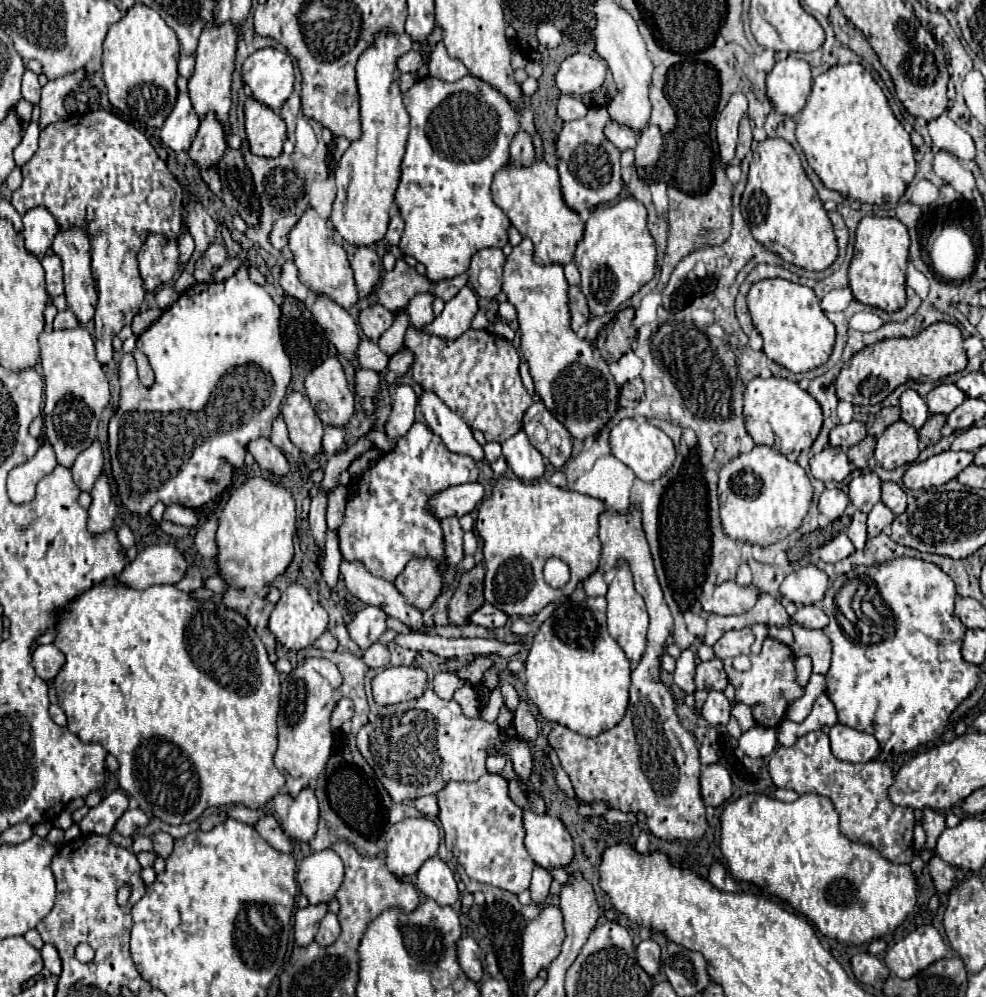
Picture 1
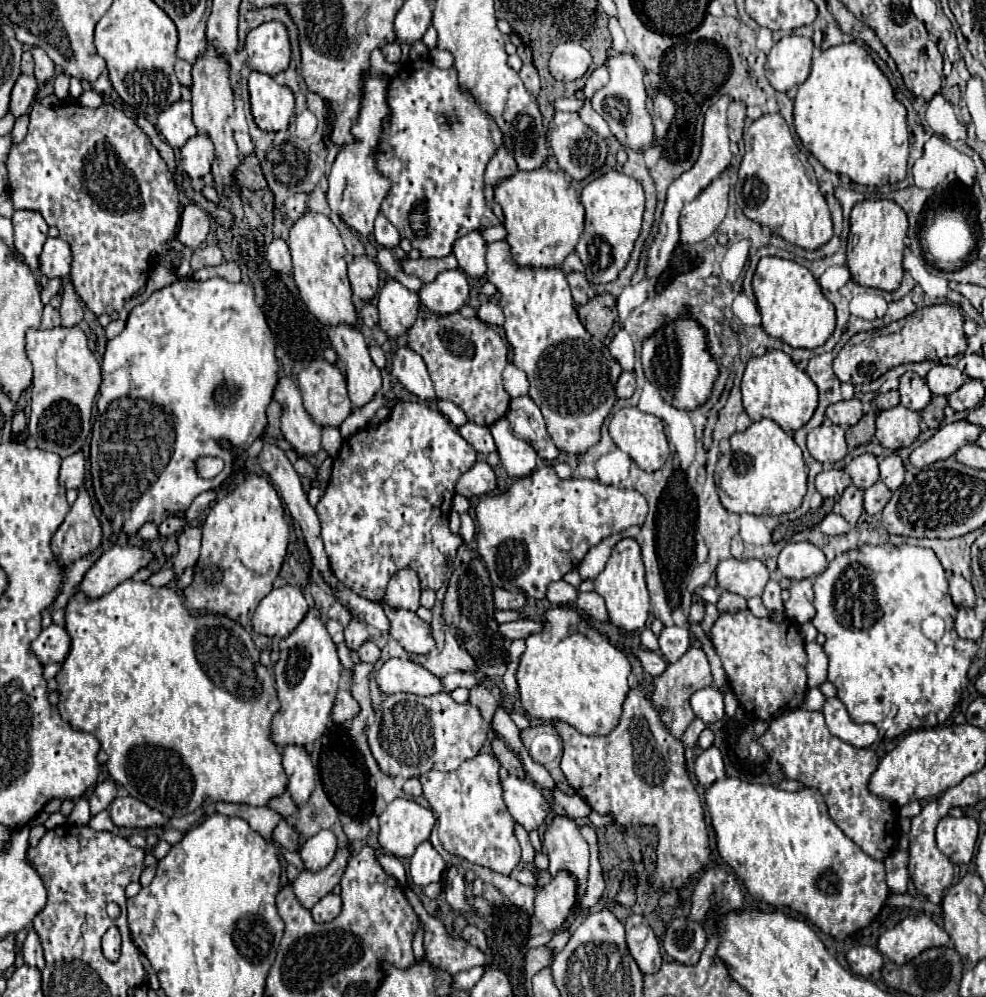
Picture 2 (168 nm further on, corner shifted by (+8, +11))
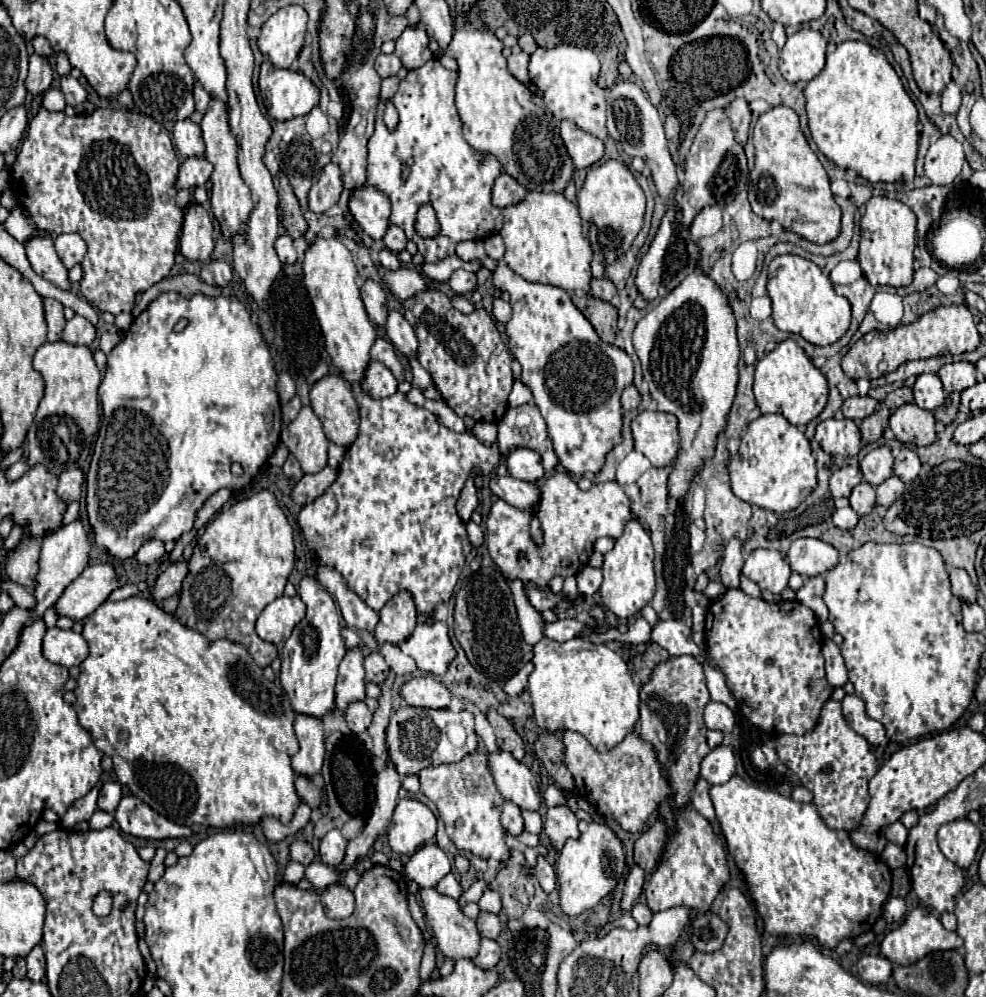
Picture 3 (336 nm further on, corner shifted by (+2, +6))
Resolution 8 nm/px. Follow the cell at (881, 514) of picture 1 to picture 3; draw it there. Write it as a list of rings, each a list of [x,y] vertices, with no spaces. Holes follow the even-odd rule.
[[[890,476],[876,488],[876,504],[890,508],[902,494],[904,494],[904,482],[900,482],[900,478],[896,476]]]

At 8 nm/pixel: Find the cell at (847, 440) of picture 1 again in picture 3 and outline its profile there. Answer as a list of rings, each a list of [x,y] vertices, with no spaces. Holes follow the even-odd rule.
[[[854,396],[842,404],[842,414],[844,414],[844,418],[850,418],[850,420],[864,420],[874,412],[874,406],[876,406],[874,398]]]

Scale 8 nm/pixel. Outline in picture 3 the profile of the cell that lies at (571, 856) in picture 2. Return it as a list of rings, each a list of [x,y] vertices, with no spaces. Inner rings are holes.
[[[566,806],[548,808],[548,816],[546,816],[546,822],[544,822],[544,832],[550,838],[556,854],[560,854],[566,840],[570,840],[570,838],[578,840],[580,838],[578,818]]]

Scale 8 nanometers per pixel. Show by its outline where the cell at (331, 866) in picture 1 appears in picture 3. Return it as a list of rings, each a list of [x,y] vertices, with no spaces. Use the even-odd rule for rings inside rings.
[[[330,830],[322,842],[320,842],[320,850],[318,856],[322,860],[322,864],[334,868],[340,864],[340,858],[344,858],[344,850],[346,850],[346,840],[342,838],[342,834],[338,830]]]

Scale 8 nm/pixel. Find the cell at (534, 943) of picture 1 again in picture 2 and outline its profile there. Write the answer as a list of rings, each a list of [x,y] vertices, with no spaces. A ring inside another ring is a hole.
[[[566,871],[558,873],[546,887],[538,891],[534,919],[546,929],[560,927],[576,905],[576,893],[578,883],[574,881],[574,875]]]

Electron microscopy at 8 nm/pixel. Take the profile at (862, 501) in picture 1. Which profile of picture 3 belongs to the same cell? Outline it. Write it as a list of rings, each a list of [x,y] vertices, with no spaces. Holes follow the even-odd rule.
[[[880,446],[880,448],[870,450],[860,460],[860,470],[862,470],[864,480],[876,488],[878,484],[882,484],[886,478],[892,476],[892,464],[894,464],[894,458],[890,450],[886,446]]]

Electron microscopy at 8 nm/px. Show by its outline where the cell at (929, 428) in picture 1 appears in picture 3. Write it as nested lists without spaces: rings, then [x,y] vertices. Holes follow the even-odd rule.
[[[952,392],[952,394],[946,398],[946,402],[934,412],[936,420],[942,422],[942,424],[950,424],[950,422],[956,418],[958,406],[960,406],[960,394],[958,394],[958,392]]]

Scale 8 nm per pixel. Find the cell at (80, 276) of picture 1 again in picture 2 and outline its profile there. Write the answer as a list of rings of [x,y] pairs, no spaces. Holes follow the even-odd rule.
[[[66,283],[64,285],[64,297],[62,297],[62,305],[60,305],[60,317],[62,317],[62,325],[66,327],[74,327],[82,321],[82,305],[80,305],[80,299],[74,291],[74,285],[72,283]]]

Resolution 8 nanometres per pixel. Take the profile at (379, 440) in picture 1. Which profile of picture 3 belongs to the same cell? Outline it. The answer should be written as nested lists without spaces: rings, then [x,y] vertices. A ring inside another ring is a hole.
[[[370,360],[360,380],[360,388],[372,398],[386,398],[396,392],[396,386],[398,386],[398,380],[392,376],[392,372],[386,366],[382,362]]]

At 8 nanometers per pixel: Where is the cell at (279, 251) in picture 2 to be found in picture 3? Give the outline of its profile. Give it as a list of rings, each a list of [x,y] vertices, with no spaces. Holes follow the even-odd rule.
[[[288,234],[278,236],[276,240],[276,254],[282,264],[294,264],[296,262],[296,250],[292,246],[292,238]]]

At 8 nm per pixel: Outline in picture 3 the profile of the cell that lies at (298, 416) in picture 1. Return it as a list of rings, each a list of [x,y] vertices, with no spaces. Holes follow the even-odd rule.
[[[302,406],[298,416],[288,424],[288,448],[302,464],[304,474],[320,472],[328,458],[328,438],[310,406]]]

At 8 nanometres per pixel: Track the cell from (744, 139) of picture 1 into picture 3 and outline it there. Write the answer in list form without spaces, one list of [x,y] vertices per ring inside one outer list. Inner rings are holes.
[[[744,98],[732,100],[732,104],[728,106],[728,116],[732,120],[732,130],[736,134],[736,142],[740,146],[744,146],[746,138],[748,138],[748,126],[751,122],[751,110],[748,102]]]

